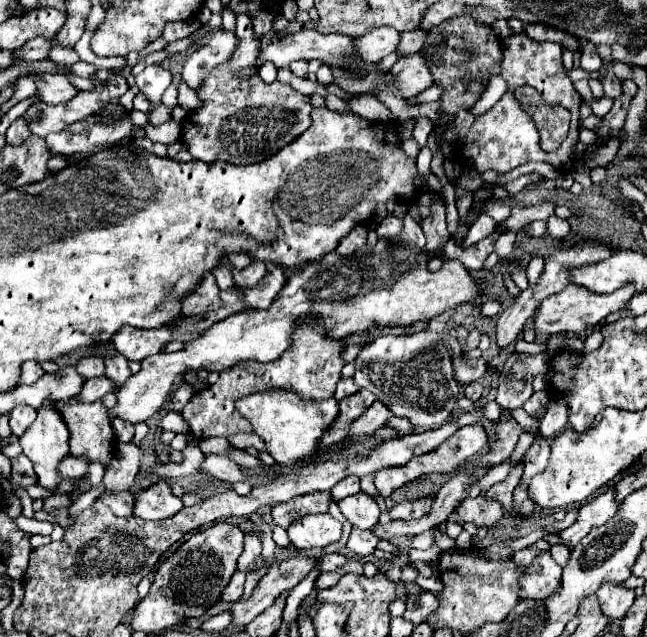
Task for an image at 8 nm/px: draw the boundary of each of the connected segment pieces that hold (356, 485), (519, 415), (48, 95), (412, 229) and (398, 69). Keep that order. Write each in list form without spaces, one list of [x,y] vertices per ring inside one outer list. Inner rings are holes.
[[[350,475],[350,477],[342,479],[340,483],[336,483],[330,493],[332,493],[334,501],[340,501],[340,499],[344,499],[344,497],[348,497],[348,495],[358,493],[358,491],[360,491],[360,477]]]
[[[523,408],[510,409],[514,420],[522,427],[523,430],[531,430],[534,435],[538,433],[538,422],[528,416]]]
[[[42,73],[42,75],[34,75],[36,77],[36,91],[40,95],[40,99],[48,105],[58,105],[58,103],[66,103],[70,101],[78,91],[68,83],[66,75],[50,75],[50,73]]]
[[[406,213],[404,215],[406,223],[400,235],[396,235],[394,239],[386,241],[380,239],[376,247],[368,247],[362,245],[352,257],[342,257],[336,251],[324,255],[324,259],[316,259],[316,263],[308,263],[308,267],[292,273],[288,277],[288,283],[284,285],[284,291],[280,291],[280,295],[276,297],[276,301],[272,301],[272,307],[268,309],[260,309],[260,311],[242,311],[236,315],[230,315],[228,319],[212,325],[206,333],[202,333],[198,339],[194,339],[192,343],[188,343],[182,351],[176,353],[156,353],[148,359],[142,361],[142,369],[136,375],[128,377],[128,383],[124,383],[124,387],[120,387],[116,391],[116,407],[112,407],[108,411],[108,417],[118,417],[122,421],[128,421],[132,425],[142,423],[146,419],[150,419],[166,401],[166,395],[176,379],[176,375],[182,375],[186,371],[198,371],[198,369],[206,369],[206,371],[222,371],[224,367],[236,365],[238,361],[260,361],[260,363],[268,363],[278,359],[288,347],[290,347],[290,335],[294,331],[294,319],[302,317],[302,315],[316,315],[324,321],[326,329],[328,329],[328,337],[332,339],[346,339],[352,335],[370,335],[370,331],[374,329],[374,325],[392,325],[392,327],[406,327],[414,321],[430,321],[432,317],[440,315],[446,309],[452,307],[460,307],[466,303],[476,301],[480,295],[478,291],[478,283],[476,279],[468,273],[468,269],[454,259],[446,259],[442,269],[436,273],[426,271],[426,259],[420,259],[414,255],[414,261],[410,257],[410,241],[412,239],[424,239],[424,233],[420,229],[420,225]]]
[[[420,53],[400,57],[390,69],[390,75],[394,79],[394,87],[398,89],[398,97],[402,99],[414,97],[432,85],[432,75],[426,67],[426,59],[422,59]]]

